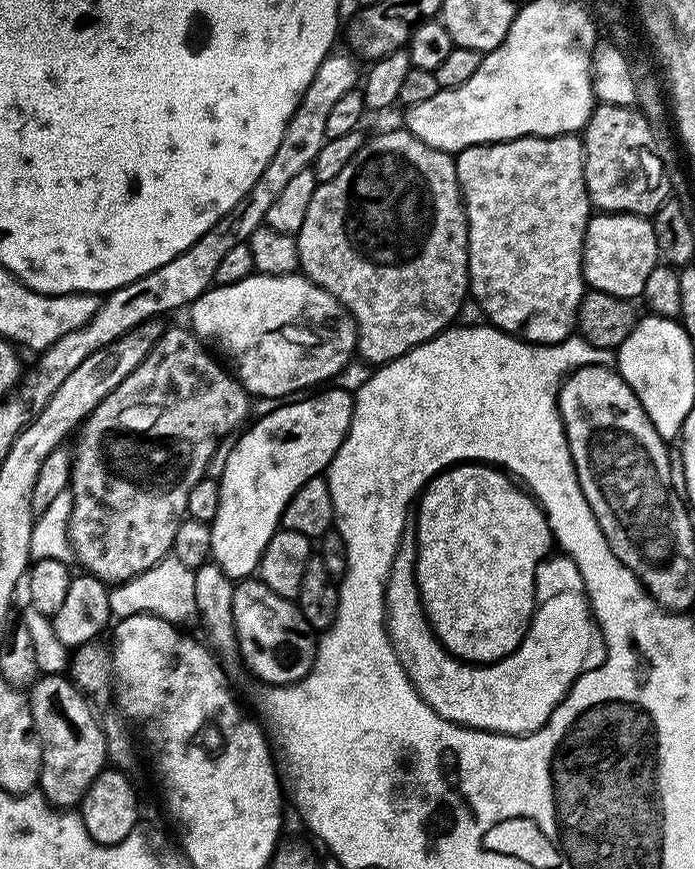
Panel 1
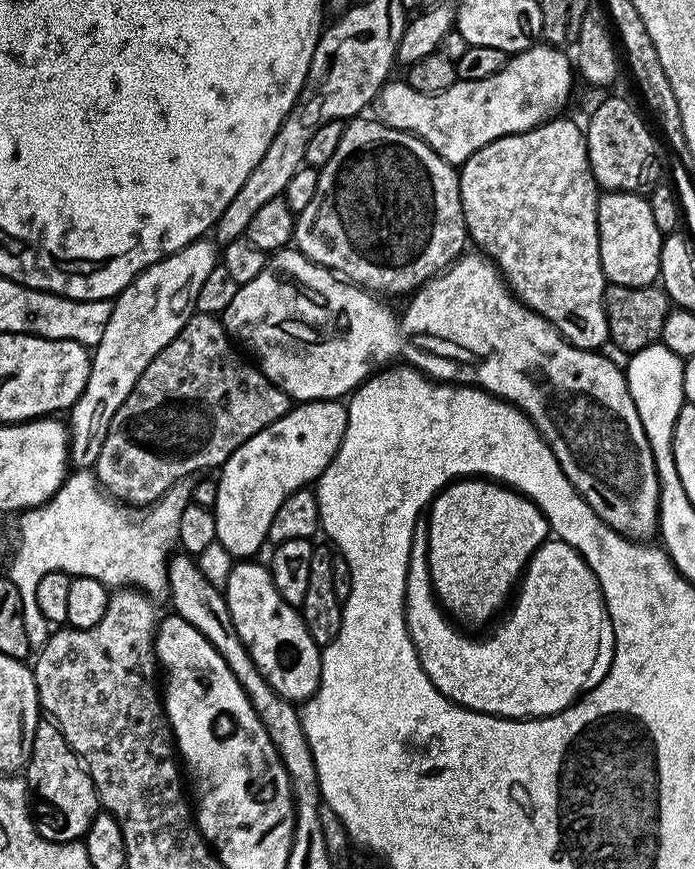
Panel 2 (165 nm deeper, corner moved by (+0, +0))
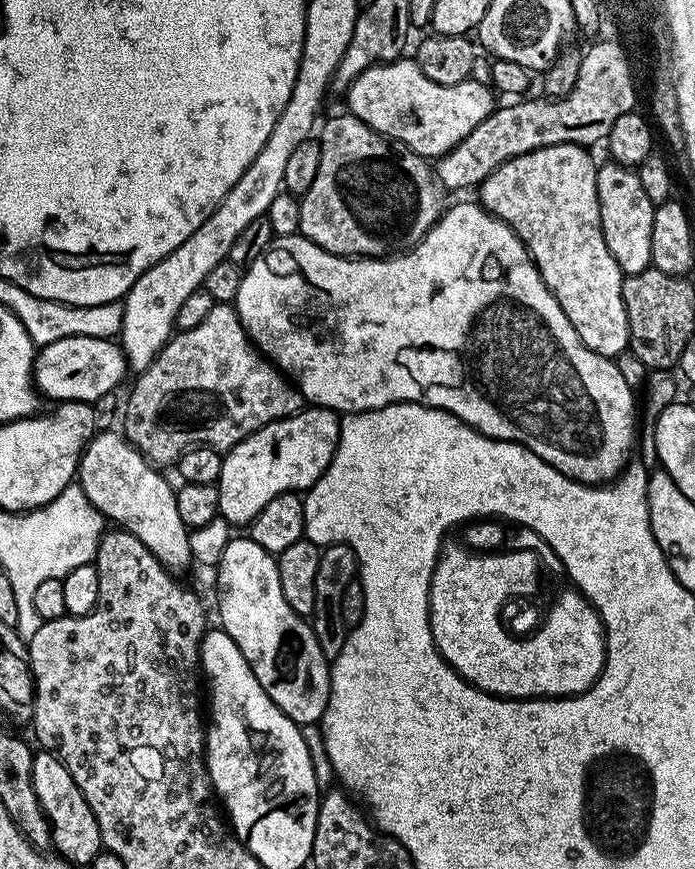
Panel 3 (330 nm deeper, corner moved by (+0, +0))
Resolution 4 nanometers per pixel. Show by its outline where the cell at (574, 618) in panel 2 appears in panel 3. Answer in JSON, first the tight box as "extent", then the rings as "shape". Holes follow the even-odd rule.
{"extent":[428,538,604,700],"shape":[[[452,538],[445,539],[440,546],[440,556],[434,566],[434,574],[430,578],[430,590],[428,591],[428,617],[430,618],[430,630],[434,638],[434,646],[440,651],[440,657],[452,667],[463,680],[474,685],[476,688],[488,692],[491,696],[505,696],[507,700],[530,700],[533,698],[559,698],[562,696],[576,696],[584,692],[600,677],[600,671],[604,668],[604,623],[600,621],[600,615],[596,613],[596,608],[585,598],[579,590],[564,592],[548,608],[548,613],[544,612],[538,627],[527,635],[513,635],[507,630],[501,620],[503,606],[513,598],[532,598],[536,592],[536,587],[540,584],[540,572],[542,565],[535,552],[515,551],[515,550],[495,550],[495,551],[475,551],[463,543],[455,544]]]}

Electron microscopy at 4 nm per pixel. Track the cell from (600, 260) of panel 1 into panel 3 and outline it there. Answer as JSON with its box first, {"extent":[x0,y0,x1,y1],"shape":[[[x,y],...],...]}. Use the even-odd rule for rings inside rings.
{"extent":[596,162,655,276],"shape":[[[615,162],[601,163],[596,169],[596,193],[600,207],[600,225],[614,262],[625,276],[646,270],[652,263],[650,234],[654,226],[655,207],[642,190],[639,171]]]}

